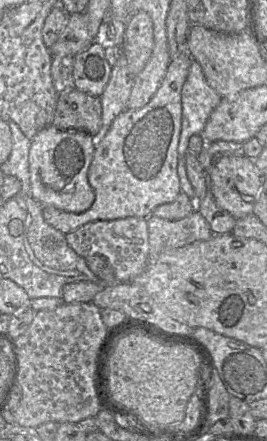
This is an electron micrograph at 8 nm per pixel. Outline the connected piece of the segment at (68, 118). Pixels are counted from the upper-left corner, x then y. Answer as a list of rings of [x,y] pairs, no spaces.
[[[73,89],[58,96],[52,126],[67,132],[83,132],[91,137],[101,127],[100,97]]]

